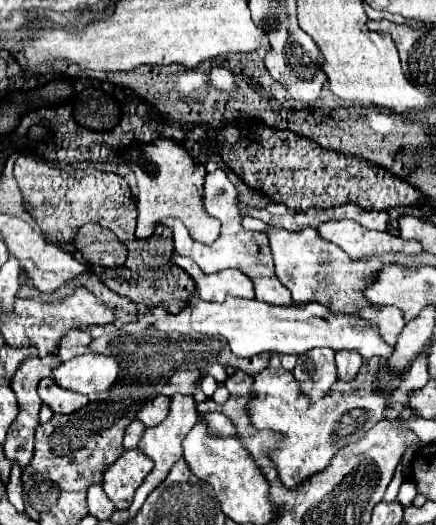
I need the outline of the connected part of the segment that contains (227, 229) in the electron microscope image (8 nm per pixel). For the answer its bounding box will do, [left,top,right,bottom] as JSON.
[172,172,296,304]

